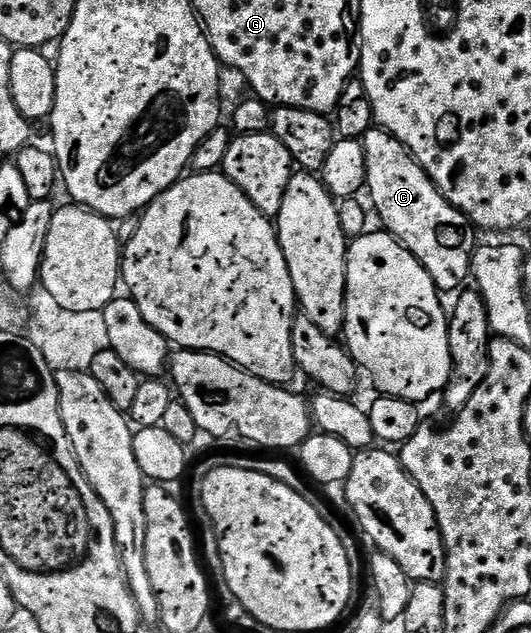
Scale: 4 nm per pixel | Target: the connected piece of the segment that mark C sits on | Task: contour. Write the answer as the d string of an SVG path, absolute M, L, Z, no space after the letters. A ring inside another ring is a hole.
M374 128L372 130L368 130L365 133L365 137L363 139L365 143L365 151L367 152L367 180L365 181L365 185L367 187L367 195L369 194L368 201L371 203L373 201L372 209L375 211L377 209L377 214L381 217L381 222L386 231L392 234L397 241L402 242L406 248L413 253L415 256L415 260L419 260L419 264L423 264L423 268L427 268L427 272L431 276L431 280L434 284L436 284L438 291L446 292L445 290L453 290L452 292L457 292L462 289L471 278L471 271L473 269L473 252L475 249L475 241L473 242L473 234L475 235L475 227L472 222L469 221L469 217L463 213L459 208L455 208L450 202L447 201L446 198L442 196L439 192L439 188L435 183L432 182L431 179L427 176L427 172L424 170L421 165L418 164L416 160L413 159L412 154L409 153L409 150L403 143L399 140L395 140L395 136L391 136L386 132L386 130L382 130L380 128Z

